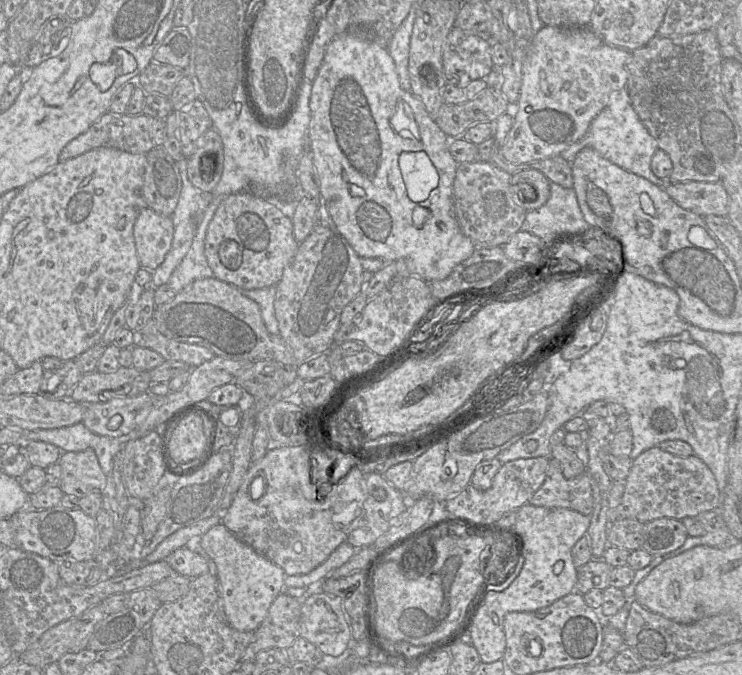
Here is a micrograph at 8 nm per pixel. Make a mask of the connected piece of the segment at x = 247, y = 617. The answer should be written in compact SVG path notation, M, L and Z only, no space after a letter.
M222 523L211 527L201 536L201 547L216 564L229 624L238 631L254 632L265 619L273 601L285 591L284 570L238 539Z

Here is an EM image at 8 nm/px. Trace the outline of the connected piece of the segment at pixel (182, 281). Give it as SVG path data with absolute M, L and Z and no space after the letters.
M203 216L188 253L172 273L168 285L179 293L192 282L214 277L205 256L205 238L212 218Z

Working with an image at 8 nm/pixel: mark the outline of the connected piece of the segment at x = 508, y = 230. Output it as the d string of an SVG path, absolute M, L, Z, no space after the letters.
M489 161L458 164L453 183L455 217L475 249L503 246L521 231L527 212L511 197L511 177Z

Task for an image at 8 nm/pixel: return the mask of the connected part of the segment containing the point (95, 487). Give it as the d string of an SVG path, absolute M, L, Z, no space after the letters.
M92 448L62 452L58 463L62 470L59 487L64 494L83 498L105 489L108 476L102 471Z

